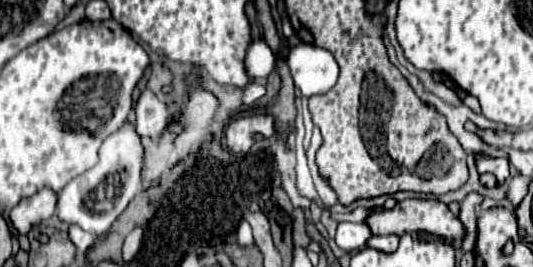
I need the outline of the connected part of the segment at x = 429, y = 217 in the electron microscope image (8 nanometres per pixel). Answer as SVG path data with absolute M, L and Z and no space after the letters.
M405 199L401 203L397 203L397 207L393 211L371 211L369 219L367 219L373 235L391 235L391 233L411 233L411 231L425 231L431 235L439 235L451 241L459 241L465 237L465 227L463 223L449 211L449 207L445 203L437 199Z

